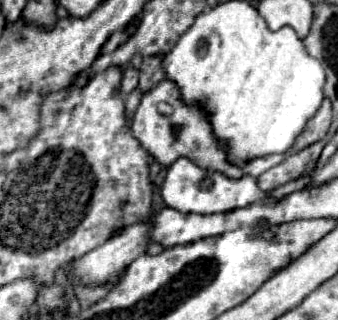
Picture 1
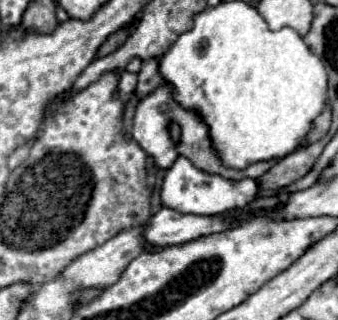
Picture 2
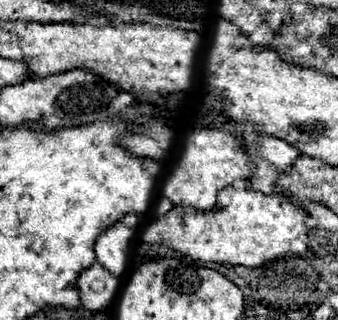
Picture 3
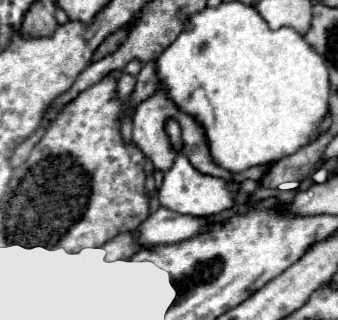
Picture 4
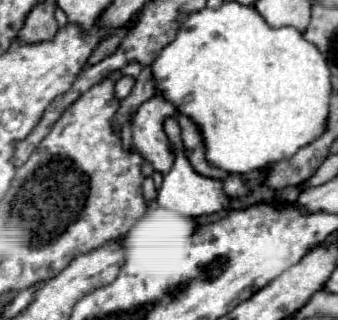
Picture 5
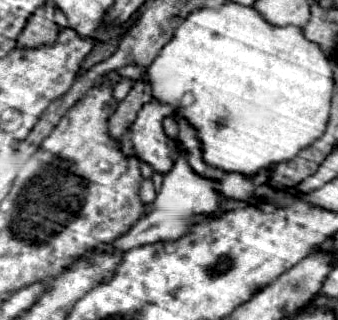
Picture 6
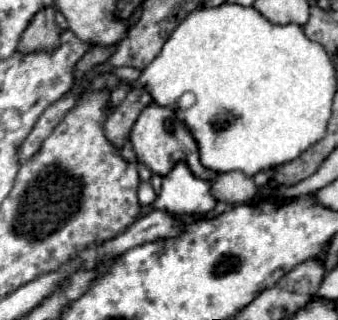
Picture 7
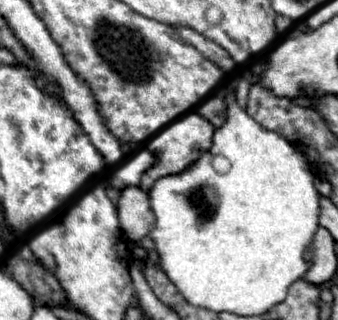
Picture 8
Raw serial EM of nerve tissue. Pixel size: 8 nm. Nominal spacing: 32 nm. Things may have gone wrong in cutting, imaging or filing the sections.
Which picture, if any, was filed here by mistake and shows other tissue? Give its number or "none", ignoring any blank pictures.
3

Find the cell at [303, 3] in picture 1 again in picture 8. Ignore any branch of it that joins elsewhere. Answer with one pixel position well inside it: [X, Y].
[322, 261]

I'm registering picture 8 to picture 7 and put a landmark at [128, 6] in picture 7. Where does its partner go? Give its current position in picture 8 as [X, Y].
[307, 94]

